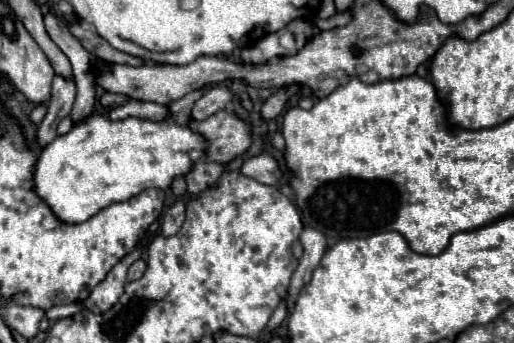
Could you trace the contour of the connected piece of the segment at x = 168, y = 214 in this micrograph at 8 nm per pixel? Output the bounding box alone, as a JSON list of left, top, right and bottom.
[161,199,186,237]

